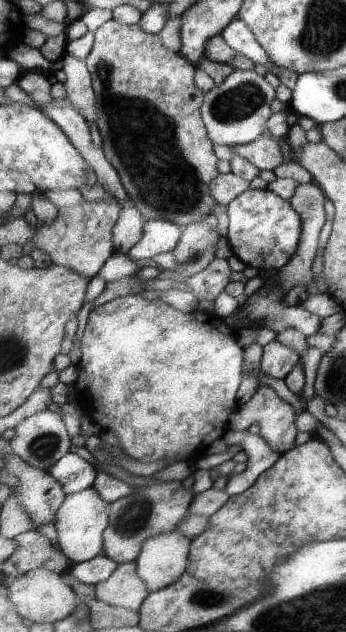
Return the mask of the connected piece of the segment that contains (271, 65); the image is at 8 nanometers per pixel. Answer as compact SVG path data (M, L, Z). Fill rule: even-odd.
M236 17L229 25L222 36L226 38L226 42L237 50L239 53L246 55L253 62L262 64L266 69L275 75L280 74L280 68L270 58L270 54L266 52L266 48L258 40L256 33L245 20Z

